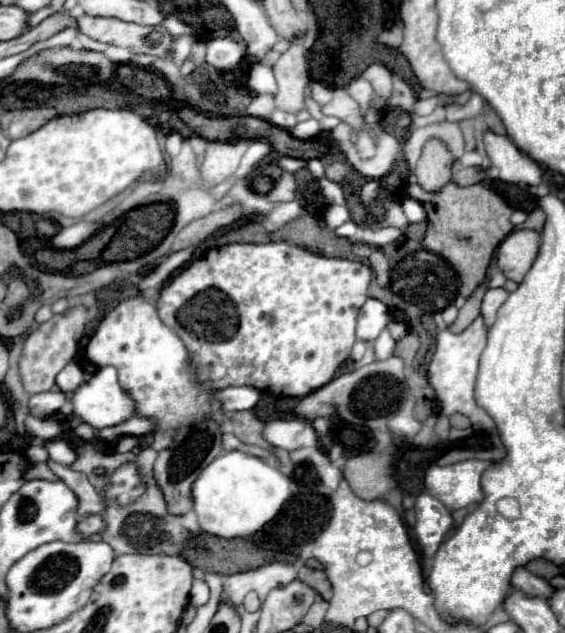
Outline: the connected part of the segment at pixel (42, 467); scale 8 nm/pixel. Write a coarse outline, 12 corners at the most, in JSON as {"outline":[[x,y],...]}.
{"outline":[[45,463],[29,467],[31,479],[57,479],[57,475]]}

